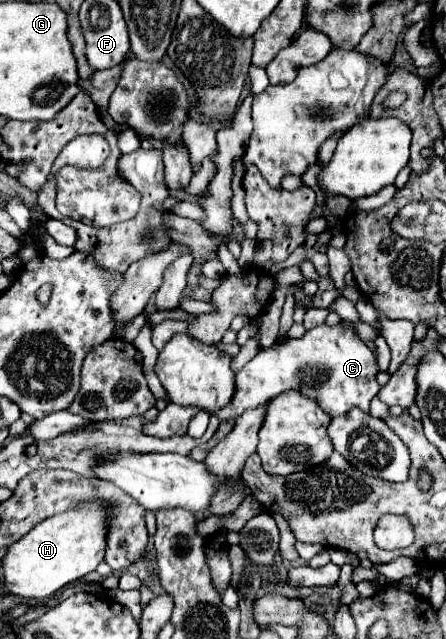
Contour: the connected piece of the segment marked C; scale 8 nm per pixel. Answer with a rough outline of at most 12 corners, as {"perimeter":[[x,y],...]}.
{"perimeter":[[352,323],[262,347],[236,373],[242,411],[298,389],[332,417],[368,411],[374,353]]}

